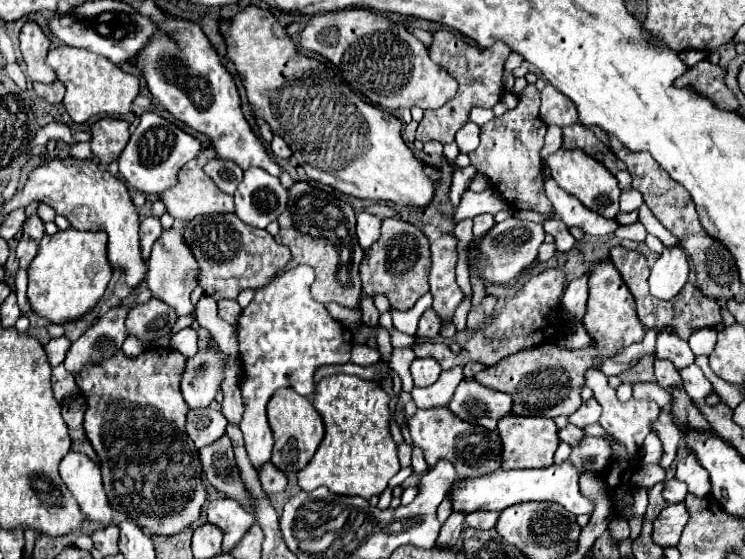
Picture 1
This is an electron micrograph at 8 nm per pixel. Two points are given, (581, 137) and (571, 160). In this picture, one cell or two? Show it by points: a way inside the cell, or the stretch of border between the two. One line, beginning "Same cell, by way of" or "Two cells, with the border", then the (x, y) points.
Two cells, with the border (562, 148), (567, 150), (579, 149), (581, 150), (581, 152), (587, 153), (590, 157), (596, 159), (596, 161), (599, 161), (618, 180), (621, 190)

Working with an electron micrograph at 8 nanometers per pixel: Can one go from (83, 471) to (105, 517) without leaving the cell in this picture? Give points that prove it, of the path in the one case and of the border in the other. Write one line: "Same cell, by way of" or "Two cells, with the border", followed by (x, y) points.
Same cell, by way of (92, 511)

